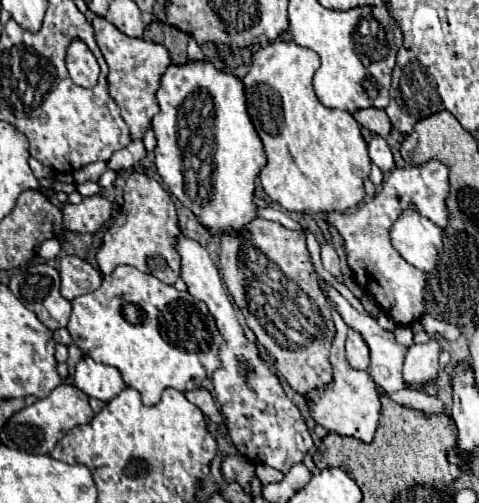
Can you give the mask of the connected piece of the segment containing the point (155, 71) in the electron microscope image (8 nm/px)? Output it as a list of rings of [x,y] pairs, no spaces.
[[[96,17],[92,21],[92,25],[96,31],[96,43],[110,67],[110,73],[108,73],[110,95],[116,99],[116,103],[122,111],[122,119],[130,127],[132,139],[142,139],[150,127],[152,117],[158,113],[154,93],[158,89],[162,73],[170,65],[168,51],[166,51],[166,47],[162,47],[158,43],[126,37],[126,33],[122,33],[118,27],[114,27],[104,17]]]

